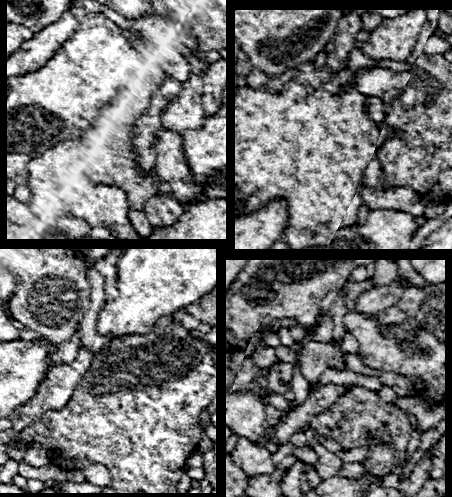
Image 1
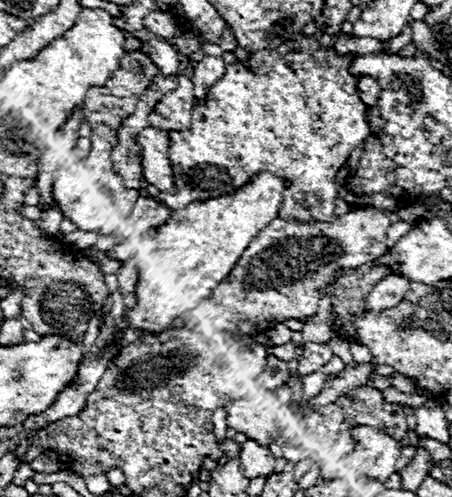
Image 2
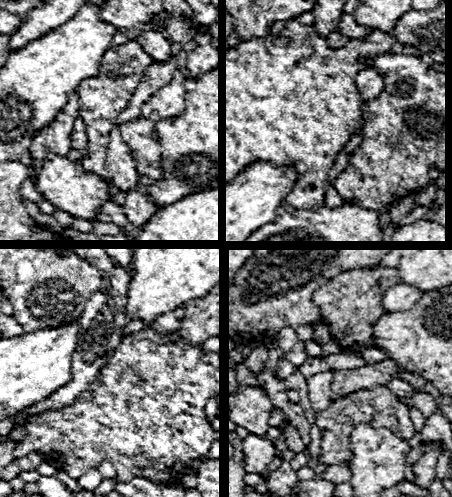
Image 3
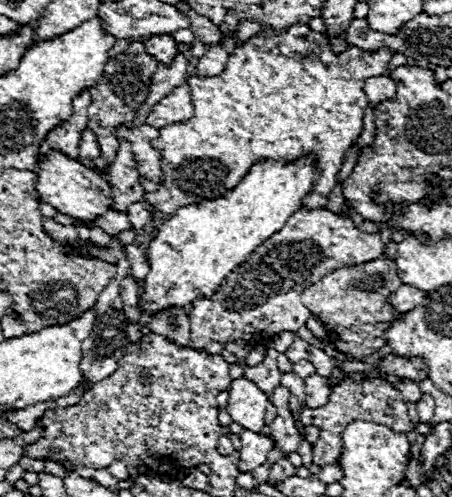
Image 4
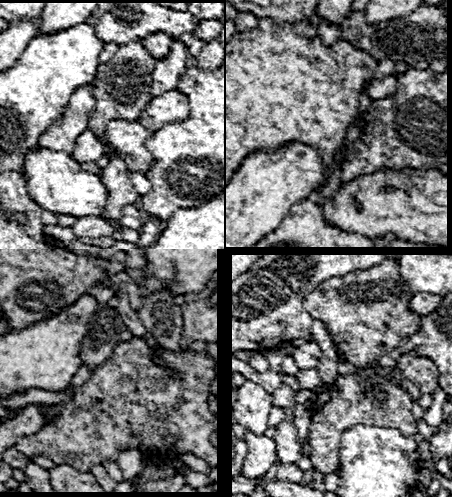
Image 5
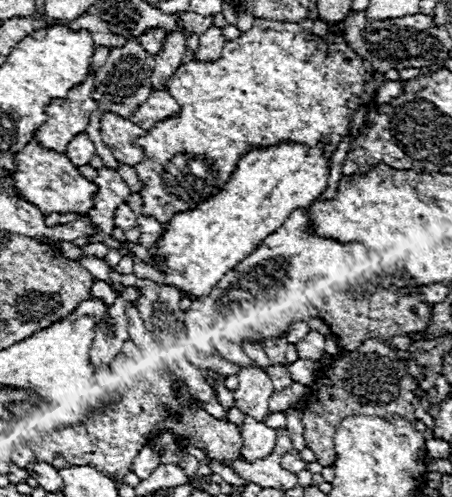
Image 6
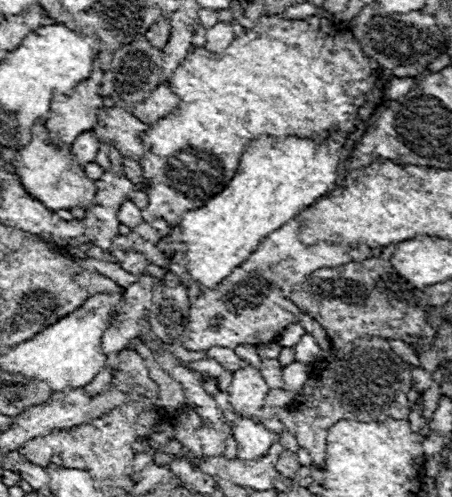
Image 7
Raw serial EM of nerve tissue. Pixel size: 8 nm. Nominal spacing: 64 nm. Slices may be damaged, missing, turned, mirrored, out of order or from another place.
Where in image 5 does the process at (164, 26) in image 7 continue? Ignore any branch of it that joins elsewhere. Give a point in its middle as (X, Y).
(159, 45)

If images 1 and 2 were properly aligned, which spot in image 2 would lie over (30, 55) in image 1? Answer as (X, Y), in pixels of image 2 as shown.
(28, 47)

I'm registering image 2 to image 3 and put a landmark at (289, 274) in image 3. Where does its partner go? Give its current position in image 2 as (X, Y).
(283, 269)

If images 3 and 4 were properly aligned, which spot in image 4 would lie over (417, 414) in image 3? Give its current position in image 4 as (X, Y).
(414, 413)

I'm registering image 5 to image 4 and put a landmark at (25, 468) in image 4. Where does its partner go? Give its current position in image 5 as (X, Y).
(16, 463)

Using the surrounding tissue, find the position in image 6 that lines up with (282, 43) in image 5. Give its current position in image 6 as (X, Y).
(281, 48)

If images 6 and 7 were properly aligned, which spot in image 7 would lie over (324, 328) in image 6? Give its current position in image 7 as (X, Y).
(318, 331)

